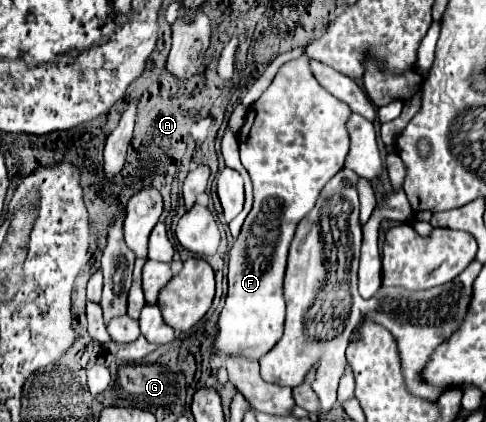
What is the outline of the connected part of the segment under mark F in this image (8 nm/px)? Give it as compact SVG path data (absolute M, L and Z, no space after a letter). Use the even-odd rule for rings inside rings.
M301 55L295 61L285 63L275 75L273 83L265 93L249 107L245 117L245 127L239 131L239 151L241 163L253 181L255 203L247 215L243 229L229 251L229 291L225 307L219 315L219 335L215 339L215 351L225 355L243 355L259 359L265 355L283 335L285 319L285 297L283 279L287 267L287 251L299 221L315 207L315 201L325 187L325 183L343 167L349 151L347 121L351 109L341 99L325 91L309 69L309 57Z

